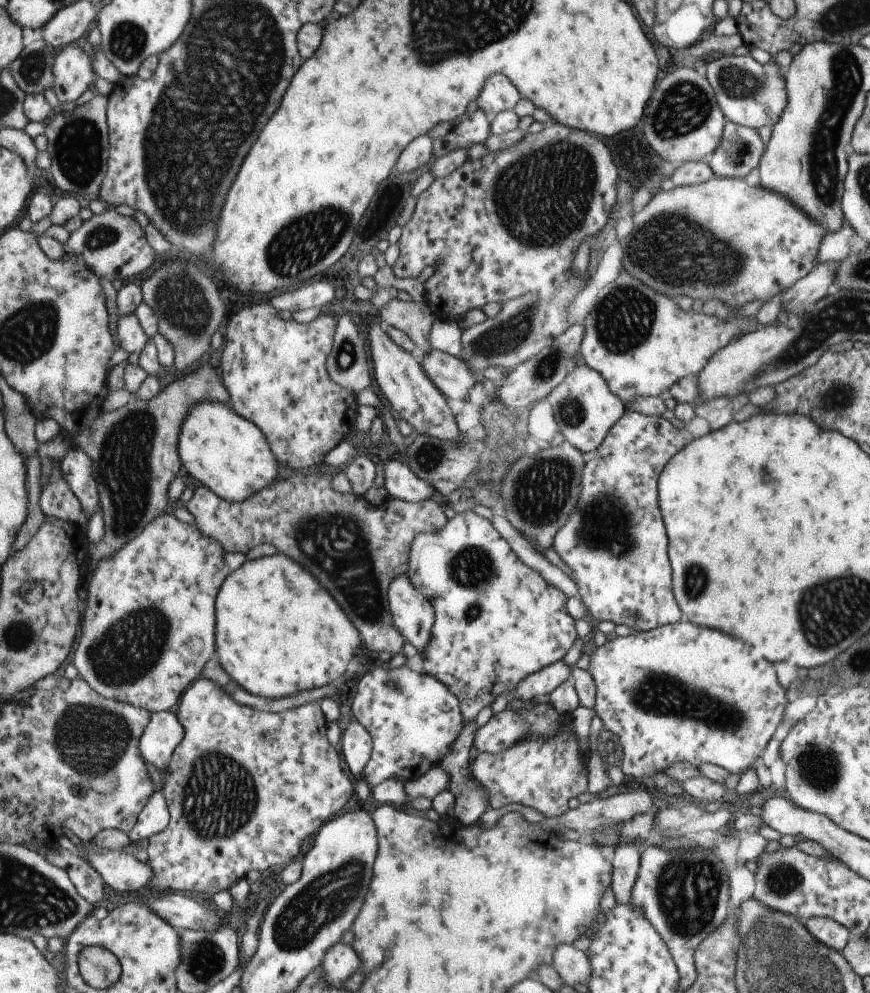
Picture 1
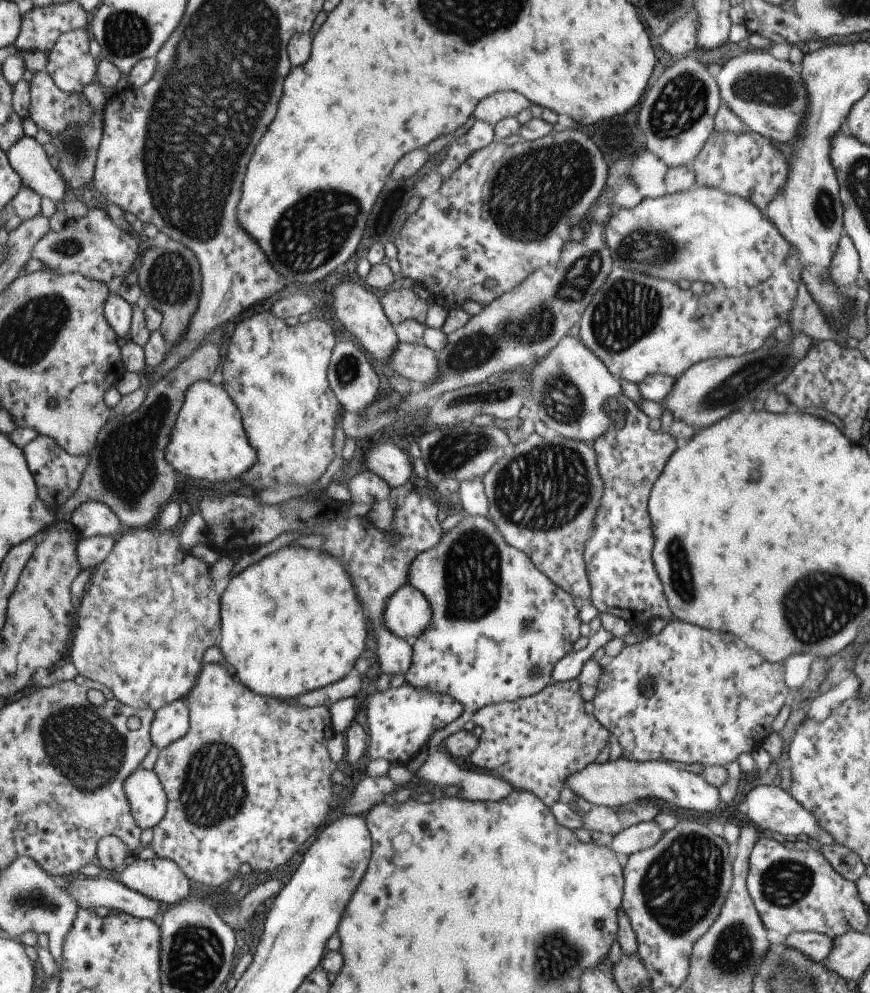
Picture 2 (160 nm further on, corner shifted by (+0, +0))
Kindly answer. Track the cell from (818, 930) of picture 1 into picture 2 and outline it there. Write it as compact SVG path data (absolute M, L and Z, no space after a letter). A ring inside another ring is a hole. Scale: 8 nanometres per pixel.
M802 931L789 934L783 940L783 945L787 946L787 949L793 949L811 962L819 963L827 956L831 948L831 940L833 938L829 938L825 934Z

